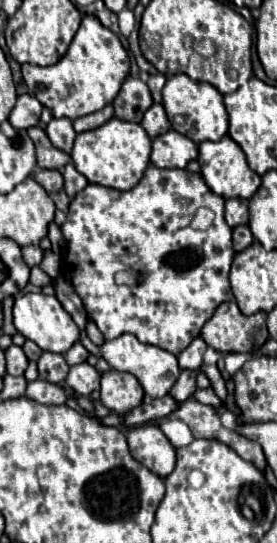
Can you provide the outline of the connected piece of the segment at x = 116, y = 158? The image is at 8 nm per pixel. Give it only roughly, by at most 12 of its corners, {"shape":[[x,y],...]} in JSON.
{"shape":[[110,118],[76,134],[88,182],[130,190],[150,164],[140,124]]}

